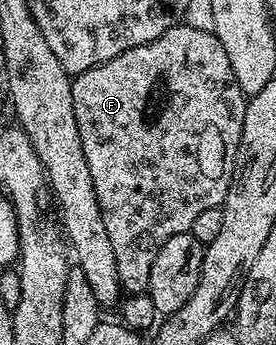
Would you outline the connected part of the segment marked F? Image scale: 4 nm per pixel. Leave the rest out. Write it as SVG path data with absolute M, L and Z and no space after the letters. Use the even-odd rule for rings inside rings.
M174 25L155 41L139 45L135 49L127 49L119 53L119 57L98 67L87 69L83 74L76 76L72 84L79 141L83 141L83 157L87 157L87 169L91 169L91 185L95 185L95 197L99 201L103 226L107 228L107 238L111 240L111 250L115 253L115 266L119 269L122 292L129 295L144 295L149 290L151 265L155 262L155 253L159 253L159 249L163 249L163 245L167 245L171 237L192 232L195 217L199 217L199 213L204 213L206 209L212 207L220 207L225 202L232 180L240 134L243 132L247 97L239 89L235 73L231 73L231 61L227 61L227 53L223 53L223 45L219 45L217 36L212 31L195 29L188 25Z

